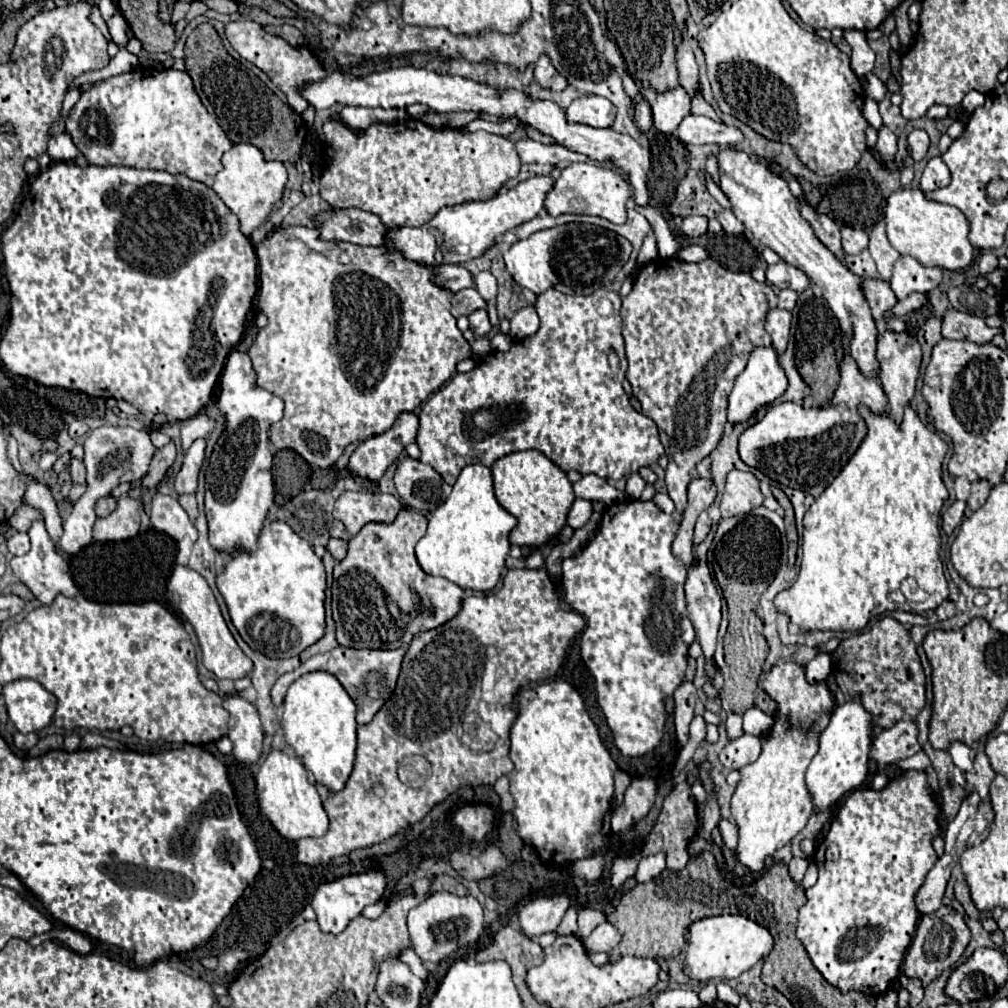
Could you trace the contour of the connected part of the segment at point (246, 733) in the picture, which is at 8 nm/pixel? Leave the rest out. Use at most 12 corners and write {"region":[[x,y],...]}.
{"region":[[227,695],[227,737],[241,763],[259,761],[263,729],[255,705]]}

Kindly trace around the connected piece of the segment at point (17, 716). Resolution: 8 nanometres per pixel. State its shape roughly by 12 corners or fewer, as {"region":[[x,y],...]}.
{"region":[[33,679],[1,689],[21,733],[45,729],[57,697]]}

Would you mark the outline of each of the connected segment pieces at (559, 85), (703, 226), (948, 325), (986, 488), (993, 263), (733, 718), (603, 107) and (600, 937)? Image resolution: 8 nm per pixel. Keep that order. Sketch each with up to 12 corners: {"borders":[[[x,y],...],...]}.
{"borders":[[[541,55],[535,81],[541,87],[563,91],[567,79],[553,67],[549,55]],[[689,215],[681,225],[687,237],[707,233],[707,217]],[[949,309],[943,337],[977,345],[991,343],[999,329],[981,317]],[[987,481],[971,485],[967,507],[971,511],[983,507],[991,485]],[[991,251],[982,252],[978,269],[981,275],[998,267],[998,258]],[[729,713],[725,719],[727,739],[743,735],[741,715]],[[581,95],[565,111],[569,123],[611,127],[615,105]],[[601,923],[585,939],[589,953],[609,953],[619,943],[619,931]]]}

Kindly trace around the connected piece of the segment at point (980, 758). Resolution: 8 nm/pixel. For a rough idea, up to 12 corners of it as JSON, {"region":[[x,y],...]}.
{"region":[[985,751],[975,755],[967,773],[967,793],[987,797],[995,771]]}

